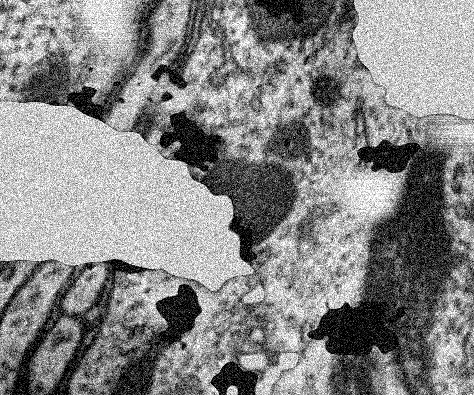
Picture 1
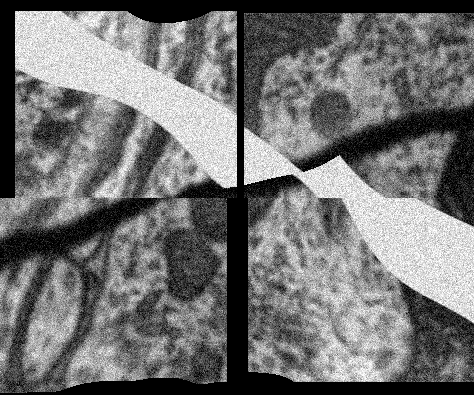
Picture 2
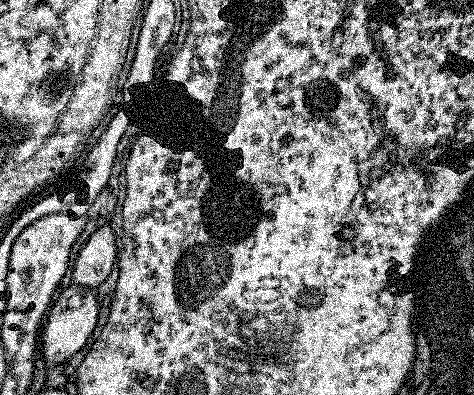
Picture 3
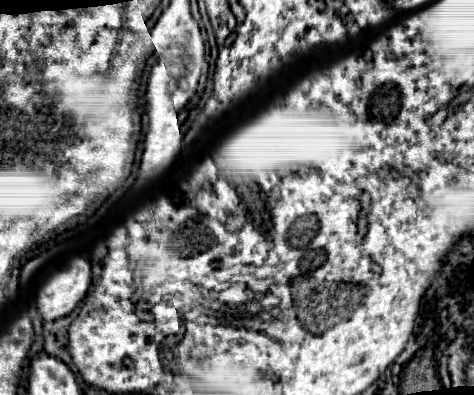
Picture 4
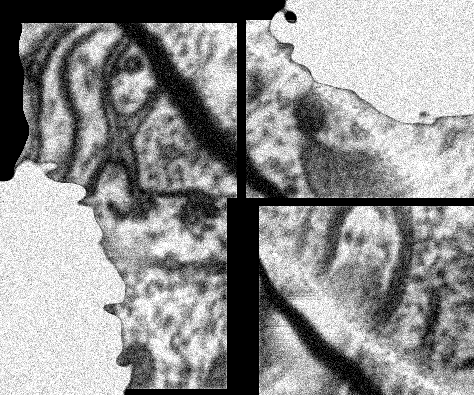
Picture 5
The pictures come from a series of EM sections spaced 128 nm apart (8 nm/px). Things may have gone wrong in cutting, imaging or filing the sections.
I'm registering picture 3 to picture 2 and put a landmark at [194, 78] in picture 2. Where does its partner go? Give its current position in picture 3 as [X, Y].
[175, 60]

